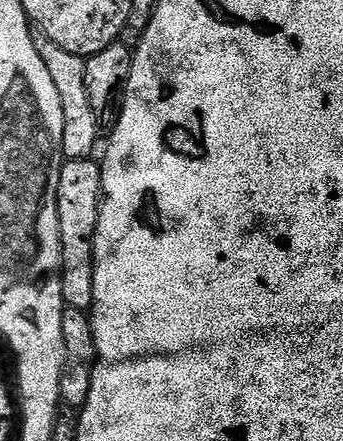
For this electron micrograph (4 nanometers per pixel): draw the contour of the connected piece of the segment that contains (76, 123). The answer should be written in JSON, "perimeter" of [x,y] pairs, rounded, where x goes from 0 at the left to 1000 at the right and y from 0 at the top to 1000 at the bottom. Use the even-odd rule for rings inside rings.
{"perimeter":[[[90,59],[93,102],[105,102],[105,120],[117,120],[117,138],[140,156],[152,184],[163,193],[163,211],[175,211],[175,238],[187,247],[187,320],[181,347],[192,361],[257,361],[277,349],[274,331],[286,324],[286,268],[268,256],[268,229],[257,229],[257,193],[245,193],[245,156],[251,134],[222,120],[198,120],[198,111],[175,111],[128,66]]]}

